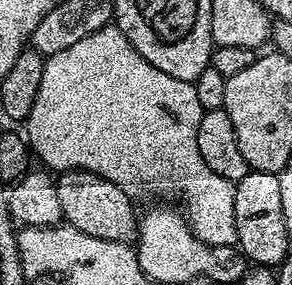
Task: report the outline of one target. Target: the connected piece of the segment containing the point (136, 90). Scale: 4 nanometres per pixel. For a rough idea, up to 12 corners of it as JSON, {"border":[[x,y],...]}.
{"border":[[115,24],[47,58],[26,122],[52,171],[181,201],[236,245],[205,109]]}

